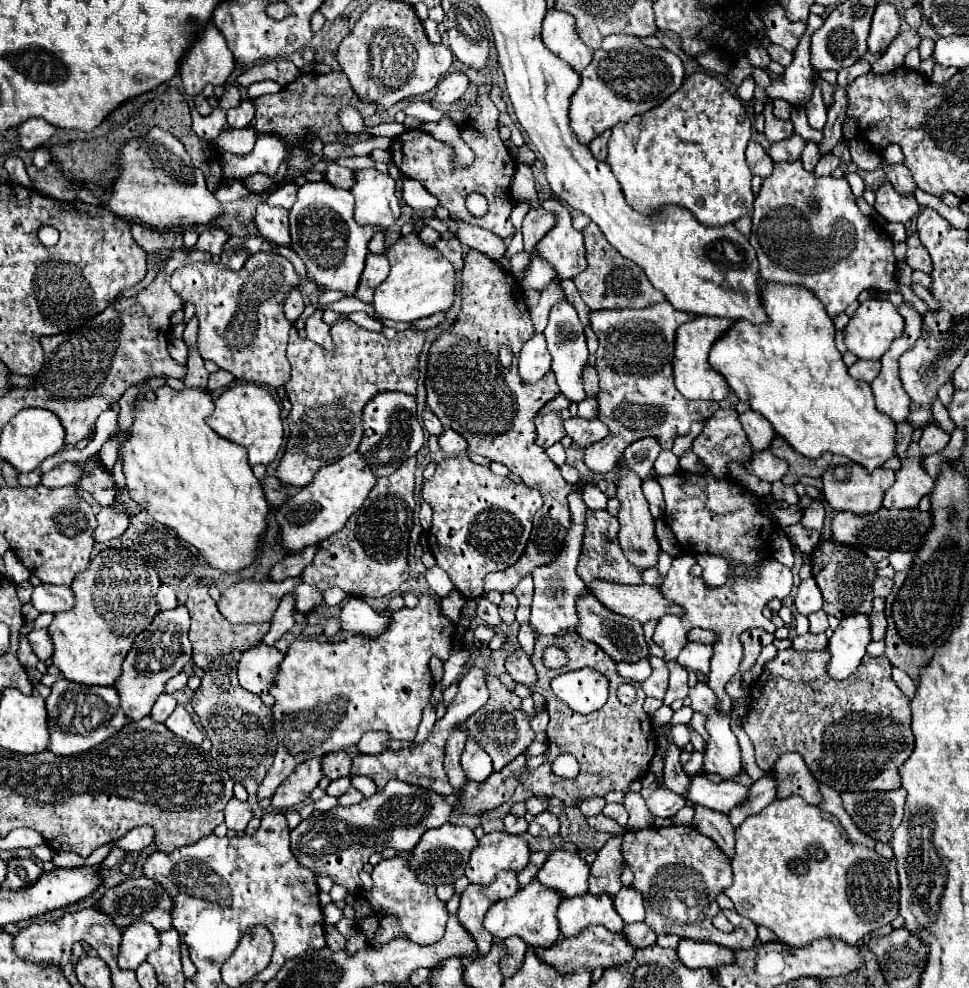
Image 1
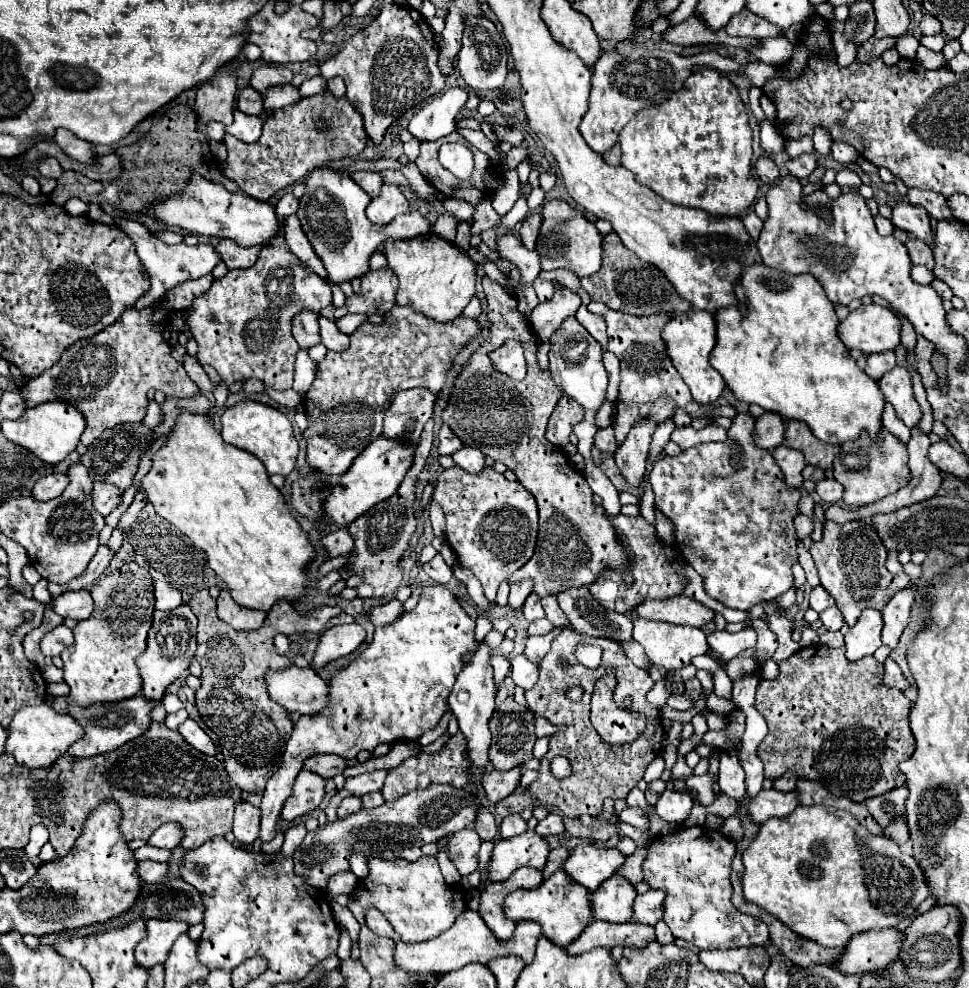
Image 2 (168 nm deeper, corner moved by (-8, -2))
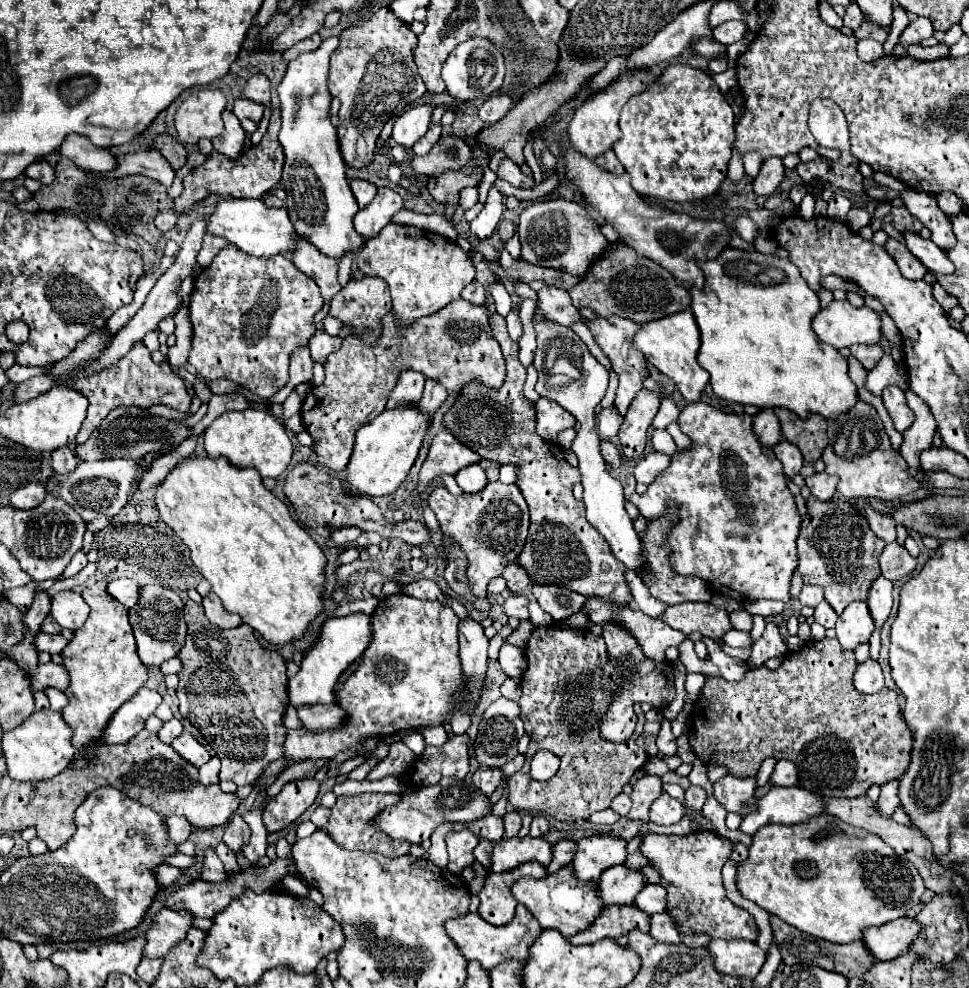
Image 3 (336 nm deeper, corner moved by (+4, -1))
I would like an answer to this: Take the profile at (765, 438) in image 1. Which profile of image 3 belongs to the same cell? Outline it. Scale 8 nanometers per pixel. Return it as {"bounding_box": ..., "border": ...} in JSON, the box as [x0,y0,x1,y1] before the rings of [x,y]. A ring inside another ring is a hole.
{"bounding_box":[754,409,782,447],"border":[[[762,409],[756,417],[754,417],[754,433],[758,435],[760,443],[764,447],[774,447],[776,443],[780,443],[782,439],[782,431],[780,431],[780,421],[774,415],[772,409]]]}

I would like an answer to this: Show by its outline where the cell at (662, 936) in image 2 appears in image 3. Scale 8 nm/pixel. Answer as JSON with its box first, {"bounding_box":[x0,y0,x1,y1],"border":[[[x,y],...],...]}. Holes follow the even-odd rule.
{"bounding_box":[650,913,680,943],"border":[[[654,913],[650,917],[650,935],[660,941],[660,943],[680,943],[680,935],[678,929],[674,927],[674,919],[670,919],[670,915],[664,913]]]}

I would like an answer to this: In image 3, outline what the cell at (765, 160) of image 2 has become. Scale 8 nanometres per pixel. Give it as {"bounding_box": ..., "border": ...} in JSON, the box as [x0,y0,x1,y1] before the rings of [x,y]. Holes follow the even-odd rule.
{"bounding_box":[752,157,784,197],"border":[[[772,157],[772,159],[768,159],[768,161],[762,163],[760,173],[754,179],[752,187],[754,187],[754,193],[756,195],[768,197],[768,195],[772,195],[780,187],[782,181],[784,181],[784,165],[782,165],[782,159]]]}

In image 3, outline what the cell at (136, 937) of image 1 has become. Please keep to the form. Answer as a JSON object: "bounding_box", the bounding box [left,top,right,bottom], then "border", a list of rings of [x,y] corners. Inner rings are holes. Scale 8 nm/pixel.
{"bounding_box":[144,909,192,957],"border":[[[162,909],[154,917],[152,929],[146,933],[146,947],[144,955],[146,957],[164,957],[174,945],[178,945],[188,929],[192,927],[192,915],[188,911],[172,911],[172,909]]]}

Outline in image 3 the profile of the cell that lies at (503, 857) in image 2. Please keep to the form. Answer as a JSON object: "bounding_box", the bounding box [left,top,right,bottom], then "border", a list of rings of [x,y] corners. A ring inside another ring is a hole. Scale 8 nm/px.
{"bounding_box":[492,837,552,873],"border":[[[510,837],[500,843],[496,843],[492,851],[492,871],[502,873],[510,871],[520,863],[526,861],[538,861],[542,865],[548,865],[552,859],[552,845],[544,841],[542,837]]]}

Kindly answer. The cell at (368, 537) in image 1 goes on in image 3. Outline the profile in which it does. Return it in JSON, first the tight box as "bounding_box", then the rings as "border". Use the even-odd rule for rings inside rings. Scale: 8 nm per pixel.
{"bounding_box":[420,379,448,413],"border":[[[426,379],[424,395],[422,395],[422,399],[420,399],[420,407],[422,407],[422,411],[426,411],[426,413],[434,413],[434,411],[444,403],[446,395],[448,395],[446,389],[444,389],[438,381],[434,381],[434,379]]]}

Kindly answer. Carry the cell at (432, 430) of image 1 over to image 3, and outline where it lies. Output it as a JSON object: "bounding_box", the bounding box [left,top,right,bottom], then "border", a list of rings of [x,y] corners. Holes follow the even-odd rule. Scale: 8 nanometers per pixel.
{"bounding_box":[418,431,482,495],"border":[[[440,431],[430,445],[430,453],[418,475],[418,493],[422,495],[442,475],[456,475],[462,467],[480,463],[482,457],[460,443],[450,431]]]}

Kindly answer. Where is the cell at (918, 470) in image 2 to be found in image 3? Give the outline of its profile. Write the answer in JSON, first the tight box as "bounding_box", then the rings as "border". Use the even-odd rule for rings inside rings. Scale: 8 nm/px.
{"bounding_box":[900,391,936,467],"border":[[[906,391],[906,399],[916,419],[912,427],[904,433],[904,443],[900,447],[900,453],[910,467],[920,467],[920,453],[932,447],[936,421],[934,421],[934,415],[930,413],[930,407],[918,395],[914,395],[914,391]]]}

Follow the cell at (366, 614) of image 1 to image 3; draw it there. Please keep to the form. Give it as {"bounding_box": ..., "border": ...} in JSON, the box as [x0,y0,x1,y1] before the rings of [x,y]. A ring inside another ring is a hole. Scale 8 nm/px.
{"bounding_box":[288,613,372,709],"border":[[[350,613],[346,617],[328,619],[320,629],[320,639],[302,659],[300,671],[288,679],[290,705],[298,709],[302,705],[312,707],[318,703],[334,703],[336,701],[334,685],[338,683],[338,677],[366,651],[370,639],[372,639],[372,623],[370,623],[370,615],[366,613]]]}

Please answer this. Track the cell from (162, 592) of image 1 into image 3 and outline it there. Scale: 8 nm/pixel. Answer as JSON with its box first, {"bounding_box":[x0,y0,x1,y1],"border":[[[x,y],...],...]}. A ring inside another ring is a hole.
{"bounding_box":[106,579,140,609],"border":[[[114,579],[114,581],[110,581],[106,585],[108,595],[112,599],[120,601],[128,609],[132,609],[136,605],[136,601],[138,601],[138,589],[140,589],[140,585],[130,581],[130,579]]]}

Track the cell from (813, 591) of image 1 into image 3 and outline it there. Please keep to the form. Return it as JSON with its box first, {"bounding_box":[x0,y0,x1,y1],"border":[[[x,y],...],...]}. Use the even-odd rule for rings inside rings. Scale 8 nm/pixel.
{"bounding_box":[800,585,824,607],"border":[[[804,585],[800,591],[800,603],[816,607],[824,599],[824,591],[818,585]]]}

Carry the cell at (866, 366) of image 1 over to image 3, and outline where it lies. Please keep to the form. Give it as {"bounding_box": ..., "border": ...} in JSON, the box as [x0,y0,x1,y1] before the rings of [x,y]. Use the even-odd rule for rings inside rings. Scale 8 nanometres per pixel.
{"bounding_box":[850,343,884,371],"border":[[[876,343],[876,345],[854,345],[854,347],[850,347],[850,353],[852,353],[868,371],[874,369],[876,363],[878,363],[878,361],[882,359],[882,355],[884,355],[880,343]]]}

